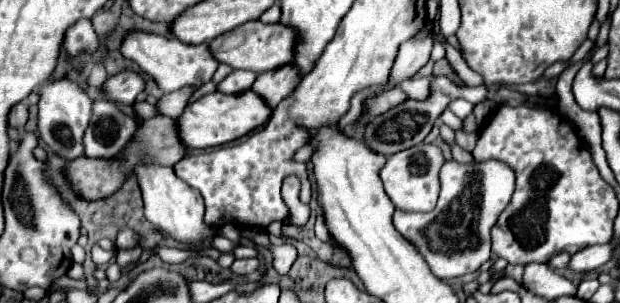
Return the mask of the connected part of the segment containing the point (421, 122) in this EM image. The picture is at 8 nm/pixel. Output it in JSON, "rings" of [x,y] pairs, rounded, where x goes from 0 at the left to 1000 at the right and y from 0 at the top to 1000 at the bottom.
{"rings":[[[702,251],[695,264],[695,290],[692,290],[692,317],[685,330],[666,330],[656,323],[653,337],[634,350],[631,363],[624,363],[615,383],[598,389],[589,422],[585,422],[585,455],[592,488],[598,488],[608,508],[618,515],[634,515],[637,502],[647,502],[650,488],[663,488],[676,469],[682,469],[682,455],[695,436],[702,396],[715,376],[715,363],[724,350],[724,337],[731,337],[734,323],[747,323],[760,343],[773,343],[782,337],[789,323],[789,284],[776,277],[776,284],[750,284],[750,277],[734,277],[731,264],[724,264],[721,251]]]}

